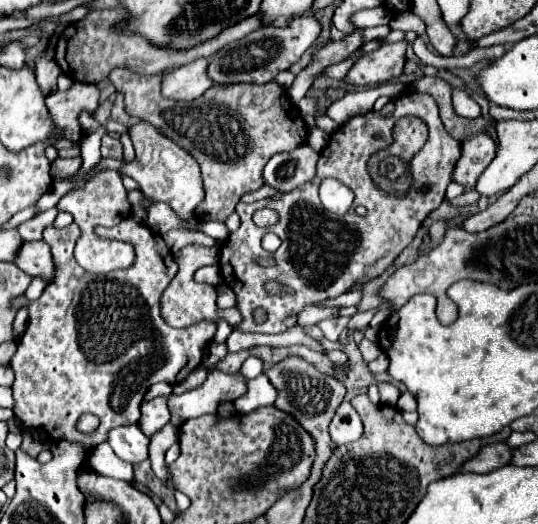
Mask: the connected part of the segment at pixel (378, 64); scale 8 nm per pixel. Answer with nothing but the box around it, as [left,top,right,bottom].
[346,42,406,86]

